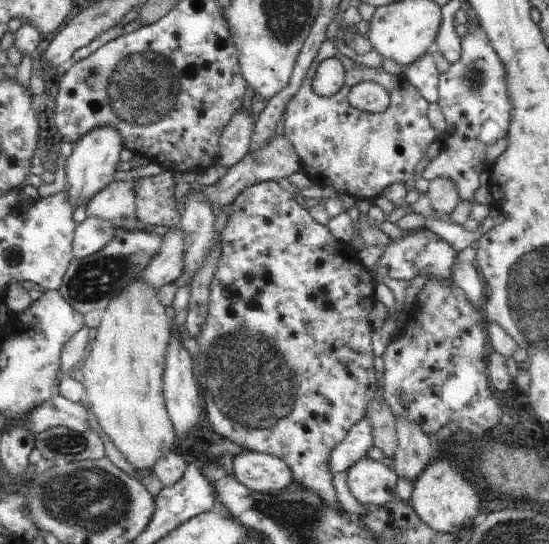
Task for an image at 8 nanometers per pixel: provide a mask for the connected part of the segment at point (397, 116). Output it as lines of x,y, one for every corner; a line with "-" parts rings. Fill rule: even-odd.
329,39
322,42
304,82
286,106
283,134
292,142
302,171
314,185
320,188
329,186
338,194
345,193
366,205
380,197
386,186
414,180
425,163
430,145
438,136
427,116
430,103
403,74
392,76
383,69
362,67
341,54
-
328,58
340,60
345,84
337,94
322,97
314,92
312,78
318,64
-
363,82
382,86
390,96
391,103
381,114
361,112
348,102
351,88

